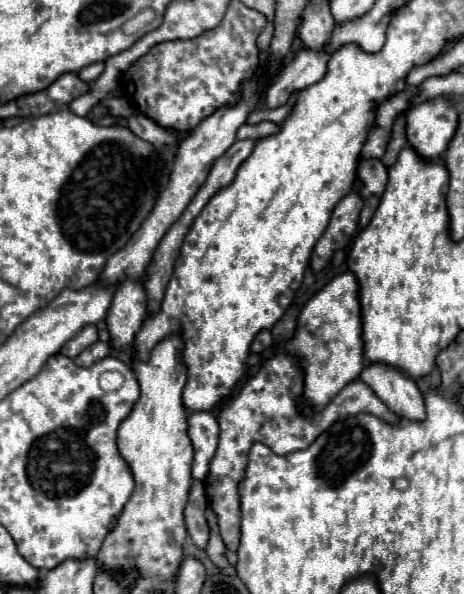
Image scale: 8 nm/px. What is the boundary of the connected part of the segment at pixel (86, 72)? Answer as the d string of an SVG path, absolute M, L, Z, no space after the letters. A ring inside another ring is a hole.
M94 63L94 65L88 65L88 67L84 67L80 73L78 73L78 77L82 79L82 81L96 81L98 77L100 77L100 73L104 71L104 63Z

